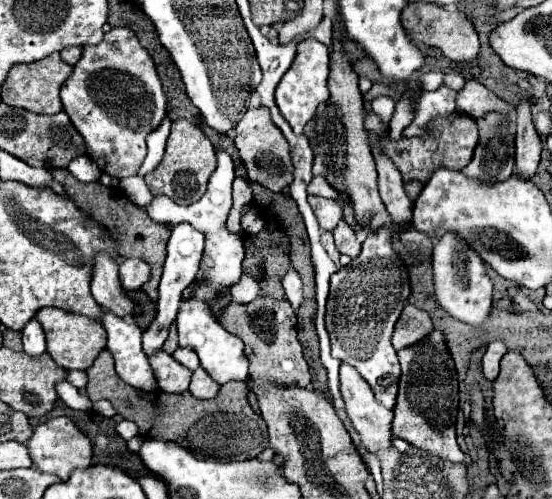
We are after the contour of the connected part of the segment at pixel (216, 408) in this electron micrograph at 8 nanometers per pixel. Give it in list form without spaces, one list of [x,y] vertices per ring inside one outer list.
[[[107,349],[97,355],[95,363],[87,369],[87,375],[87,397],[91,401],[111,401],[123,419],[137,423],[141,439],[151,437],[159,441],[171,441],[183,445],[193,455],[211,461],[247,461],[255,459],[267,447],[267,425],[247,403],[247,387],[243,381],[229,381],[221,385],[219,393],[207,401],[193,397],[189,391],[179,395],[159,389],[141,391],[119,379],[113,367],[113,357]]]

